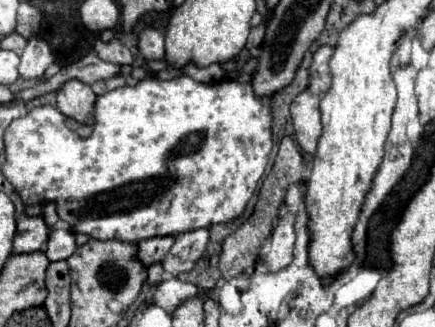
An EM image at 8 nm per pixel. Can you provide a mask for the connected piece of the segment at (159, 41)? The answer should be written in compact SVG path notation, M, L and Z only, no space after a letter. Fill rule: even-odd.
M147 28L139 34L139 50L147 60L163 60L165 58L165 38L159 30Z

